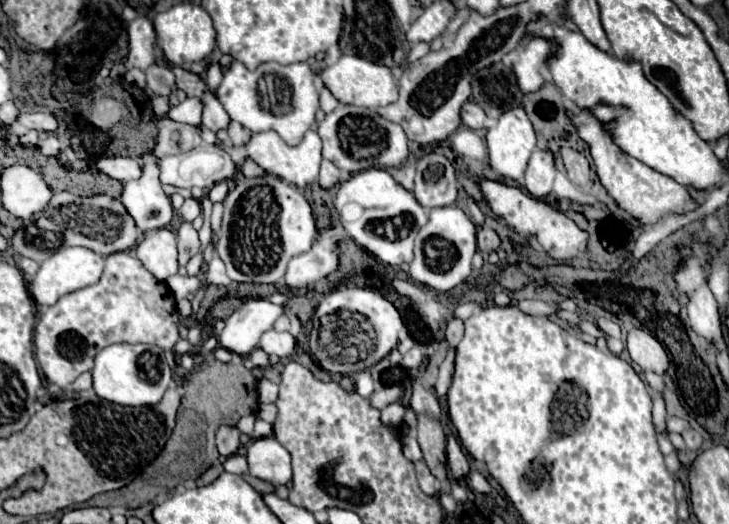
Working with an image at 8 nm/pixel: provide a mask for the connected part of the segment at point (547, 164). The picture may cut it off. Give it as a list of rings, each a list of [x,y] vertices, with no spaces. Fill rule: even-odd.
[[[535,151],[529,159],[529,167],[525,171],[525,189],[531,197],[543,199],[551,193],[555,179],[553,157],[549,151]]]

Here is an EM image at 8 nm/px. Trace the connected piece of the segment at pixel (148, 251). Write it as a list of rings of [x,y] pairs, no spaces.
[[[163,229],[155,235],[145,237],[137,245],[137,259],[141,265],[151,271],[159,281],[167,281],[179,271],[179,251],[173,231]]]

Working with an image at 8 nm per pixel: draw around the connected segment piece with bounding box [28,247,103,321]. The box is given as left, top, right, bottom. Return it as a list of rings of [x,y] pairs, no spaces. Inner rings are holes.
[[[65,247],[65,249],[57,251],[57,253],[53,253],[49,259],[45,259],[41,263],[35,279],[31,281],[31,285],[28,288],[36,305],[37,321],[45,313],[45,309],[51,307],[51,305],[55,305],[63,295],[97,283],[99,277],[101,277],[101,273],[103,273],[103,257],[97,255],[97,253],[93,253],[87,247]]]

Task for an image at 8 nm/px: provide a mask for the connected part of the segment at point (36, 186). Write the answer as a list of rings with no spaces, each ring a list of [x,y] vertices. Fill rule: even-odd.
[[[9,165],[1,173],[3,207],[23,221],[47,209],[53,195],[43,177],[27,165]]]

